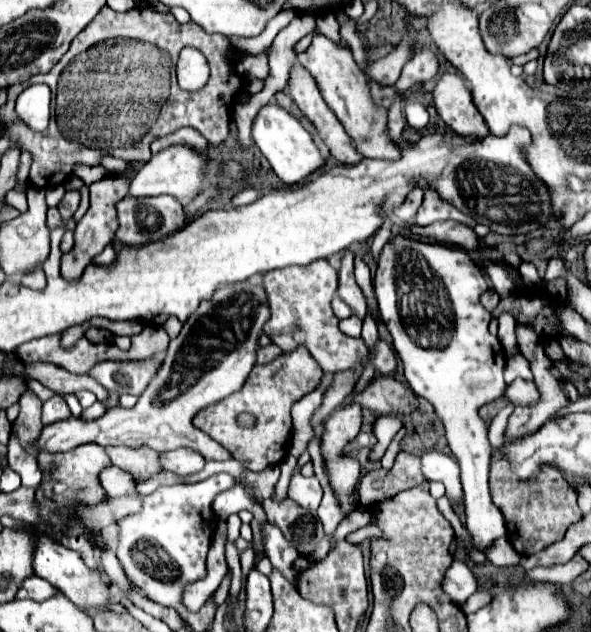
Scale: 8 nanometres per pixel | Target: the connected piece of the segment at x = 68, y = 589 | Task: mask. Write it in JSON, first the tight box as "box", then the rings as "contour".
{"box":[34,537,128,615],"contour":[[[46,537],[38,539],[36,551],[34,551],[34,573],[54,587],[58,587],[76,607],[88,611],[88,609],[106,609],[110,613],[122,615],[128,613],[128,609],[120,603],[110,603],[110,583],[104,581],[104,575],[100,569],[90,569],[78,551],[72,551],[60,543],[54,543]]]}

